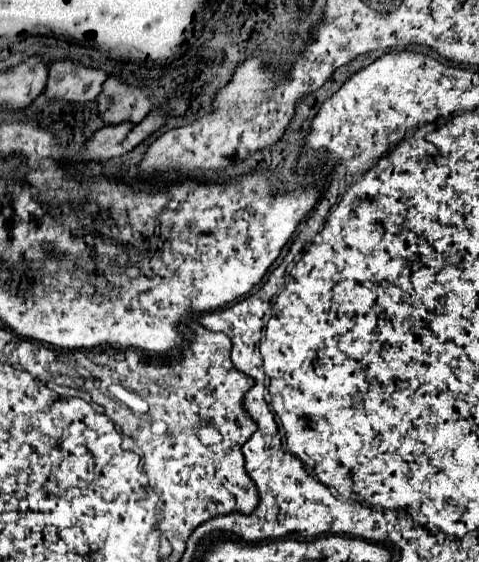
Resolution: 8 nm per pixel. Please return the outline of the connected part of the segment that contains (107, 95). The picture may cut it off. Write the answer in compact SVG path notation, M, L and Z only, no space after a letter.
M109 77L103 83L97 97L97 113L105 125L119 125L125 121L137 125L149 111L151 101L147 91L127 87L117 77Z

